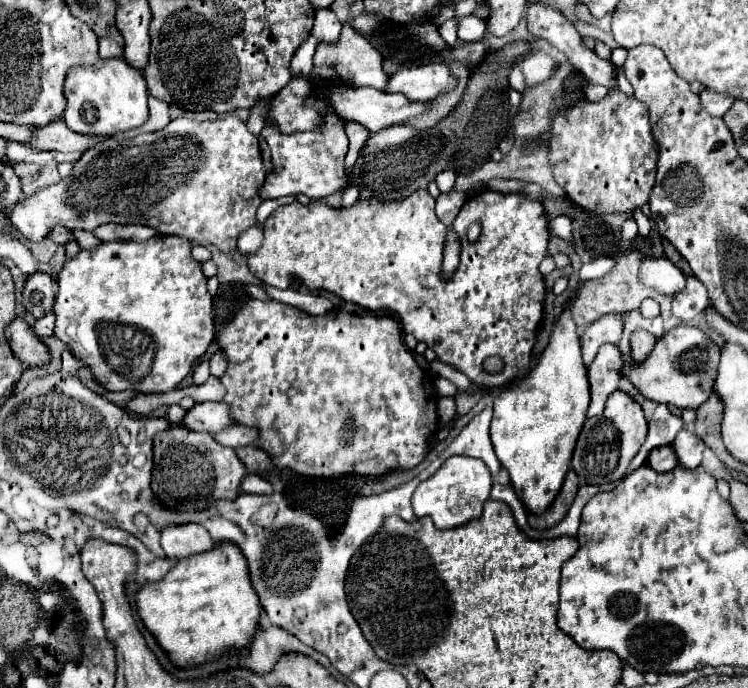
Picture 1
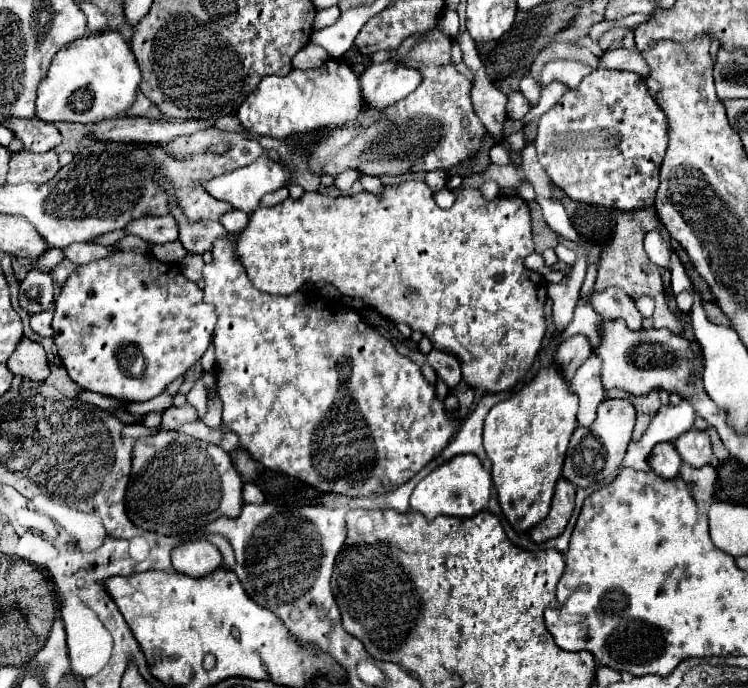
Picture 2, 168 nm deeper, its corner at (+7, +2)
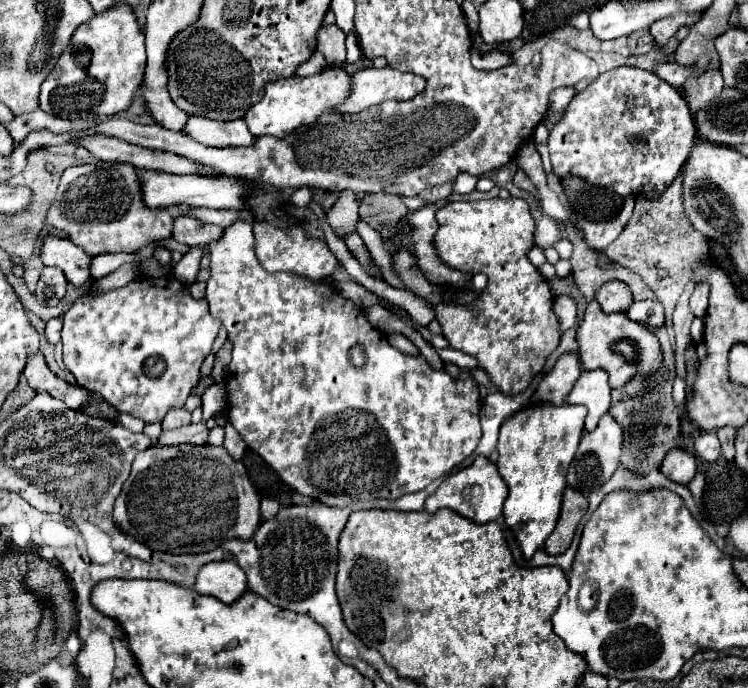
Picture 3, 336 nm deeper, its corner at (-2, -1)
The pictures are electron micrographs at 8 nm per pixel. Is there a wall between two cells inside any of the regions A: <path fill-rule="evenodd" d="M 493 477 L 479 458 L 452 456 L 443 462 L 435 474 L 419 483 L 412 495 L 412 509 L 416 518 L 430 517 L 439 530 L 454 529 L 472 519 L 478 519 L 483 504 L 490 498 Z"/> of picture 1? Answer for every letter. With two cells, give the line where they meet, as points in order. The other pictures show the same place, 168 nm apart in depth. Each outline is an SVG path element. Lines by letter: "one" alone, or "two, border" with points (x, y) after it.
A: one

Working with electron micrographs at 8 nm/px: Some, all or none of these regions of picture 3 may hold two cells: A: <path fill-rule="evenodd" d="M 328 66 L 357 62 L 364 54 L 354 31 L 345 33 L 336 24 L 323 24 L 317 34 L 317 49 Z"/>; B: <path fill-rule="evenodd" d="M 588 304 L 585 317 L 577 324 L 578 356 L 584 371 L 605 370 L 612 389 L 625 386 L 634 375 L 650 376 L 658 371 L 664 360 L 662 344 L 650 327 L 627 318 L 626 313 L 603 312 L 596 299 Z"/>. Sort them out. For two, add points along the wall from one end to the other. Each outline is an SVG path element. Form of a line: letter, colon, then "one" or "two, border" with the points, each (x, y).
A: two, border (346, 33), (344, 41), (346, 63)
B: one

